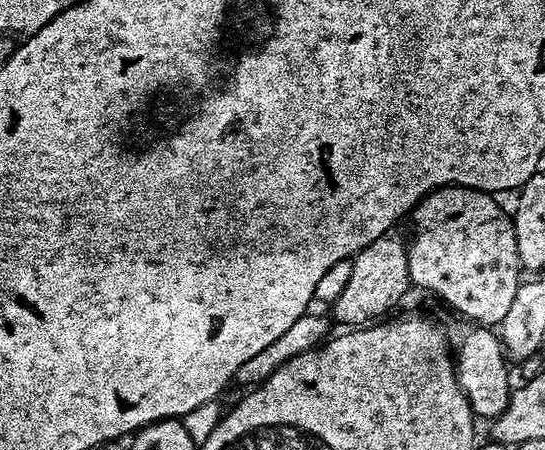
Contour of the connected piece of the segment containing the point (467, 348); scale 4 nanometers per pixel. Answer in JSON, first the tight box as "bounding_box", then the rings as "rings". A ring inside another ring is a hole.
{"bounding_box":[450,321,509,421],"rings":[[[468,321],[461,322],[461,324],[461,327],[456,332],[451,332],[450,335],[451,342],[454,344],[456,380],[459,381],[462,393],[472,406],[473,416],[491,421],[498,418],[508,404],[509,364],[506,362],[504,348],[500,346],[499,334],[495,330],[484,325],[473,325]]]}

